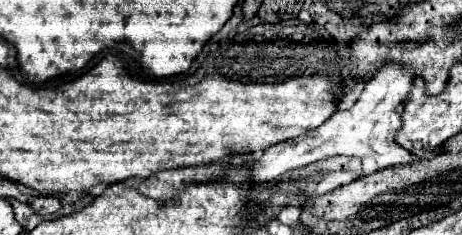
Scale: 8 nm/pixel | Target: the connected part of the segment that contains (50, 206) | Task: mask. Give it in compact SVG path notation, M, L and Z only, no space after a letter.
M47 195L47 197L37 197L37 199L31 203L31 207L33 207L33 211L39 213L39 215L51 215L51 213L57 213L63 205L61 205L61 201L59 201L57 197Z

